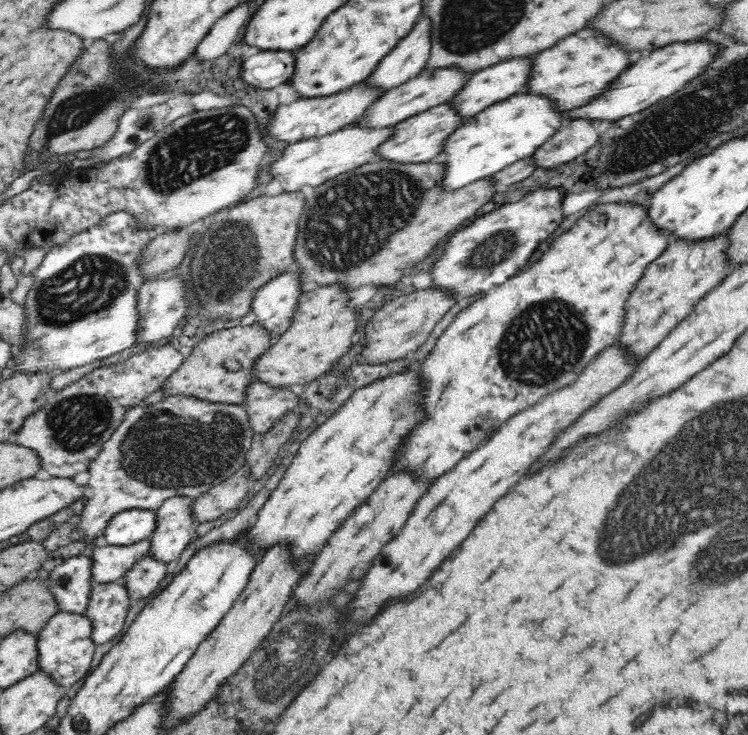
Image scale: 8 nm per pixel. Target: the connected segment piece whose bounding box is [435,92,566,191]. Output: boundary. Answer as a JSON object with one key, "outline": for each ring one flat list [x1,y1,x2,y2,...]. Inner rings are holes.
{"outline":[[520,92,518,95,502,99,492,106,486,107,486,110,464,119,457,130,449,135,442,152,435,159,436,162,444,165,444,174,438,184,440,189,442,191,457,191,477,180,489,178,518,160,528,159,528,156,534,154,534,150,541,148,542,144,545,144,562,125,566,124,562,114,562,111,558,111,550,103,550,99]]}

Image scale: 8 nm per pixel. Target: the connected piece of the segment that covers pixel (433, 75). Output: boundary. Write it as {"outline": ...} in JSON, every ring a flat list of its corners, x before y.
{"outline":[[440,68,440,70,424,70,419,76,408,80,404,84,386,91,375,100,352,125,356,127,368,127,369,130,379,128,394,127,399,122,416,116,419,112,424,112,429,108,448,103,450,98,466,84,471,75,461,72,458,68]]}

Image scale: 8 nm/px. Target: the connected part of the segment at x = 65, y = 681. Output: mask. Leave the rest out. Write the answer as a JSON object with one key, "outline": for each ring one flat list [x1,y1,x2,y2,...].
{"outline":[[58,613,52,616,36,636,36,671,46,673,58,687,71,688,90,670,95,647,90,632,92,624,86,616]]}

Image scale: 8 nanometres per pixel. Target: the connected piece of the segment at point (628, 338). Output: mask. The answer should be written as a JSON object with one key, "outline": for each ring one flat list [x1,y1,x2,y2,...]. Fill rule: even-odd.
{"outline":[[729,231,696,242,672,239,661,256,646,267,642,282,631,292,619,344,637,358,650,354,694,310,698,301,732,272,728,247]]}

